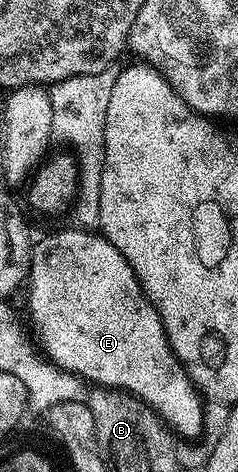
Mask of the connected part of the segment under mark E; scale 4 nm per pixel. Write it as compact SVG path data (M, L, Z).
M84 227L72 228L49 233L33 246L27 290L29 311L37 324L40 348L55 364L67 372L76 373L86 382L128 391L140 397L178 434L199 431L203 425L203 398L185 374L181 361L173 354L163 323L141 290L135 271L131 271L127 259L123 259L123 255L119 255L119 251L115 251L113 244L100 232Z

